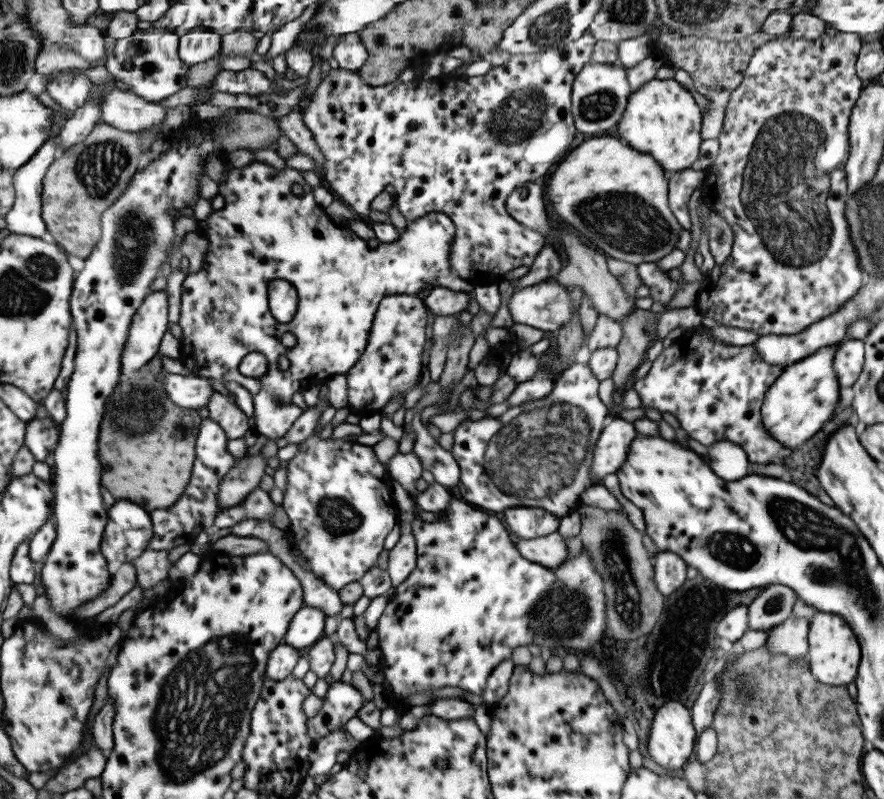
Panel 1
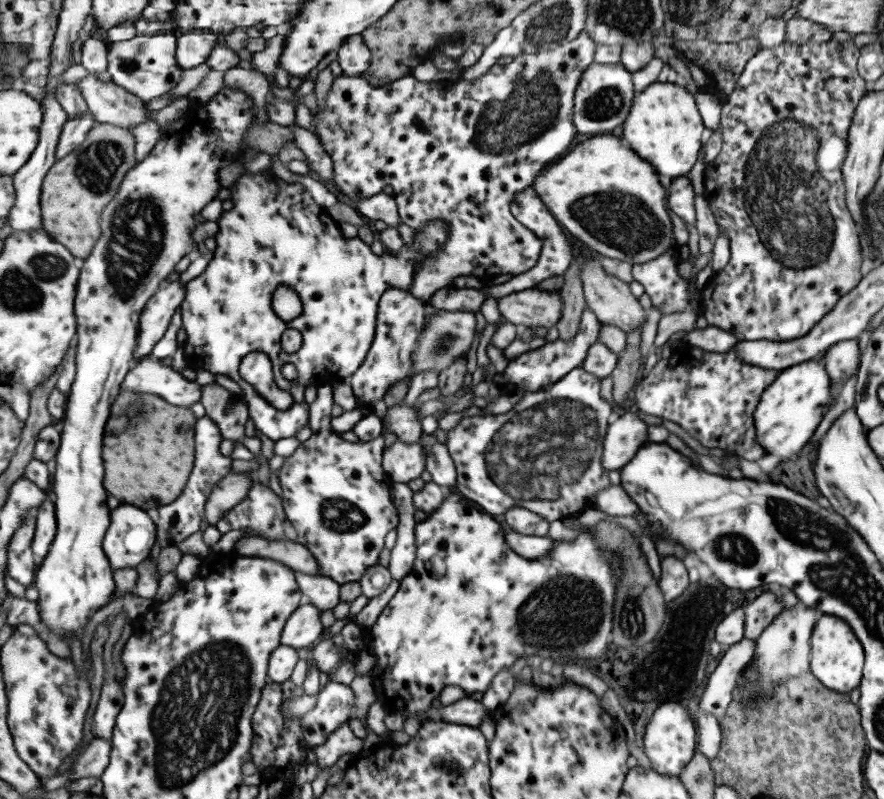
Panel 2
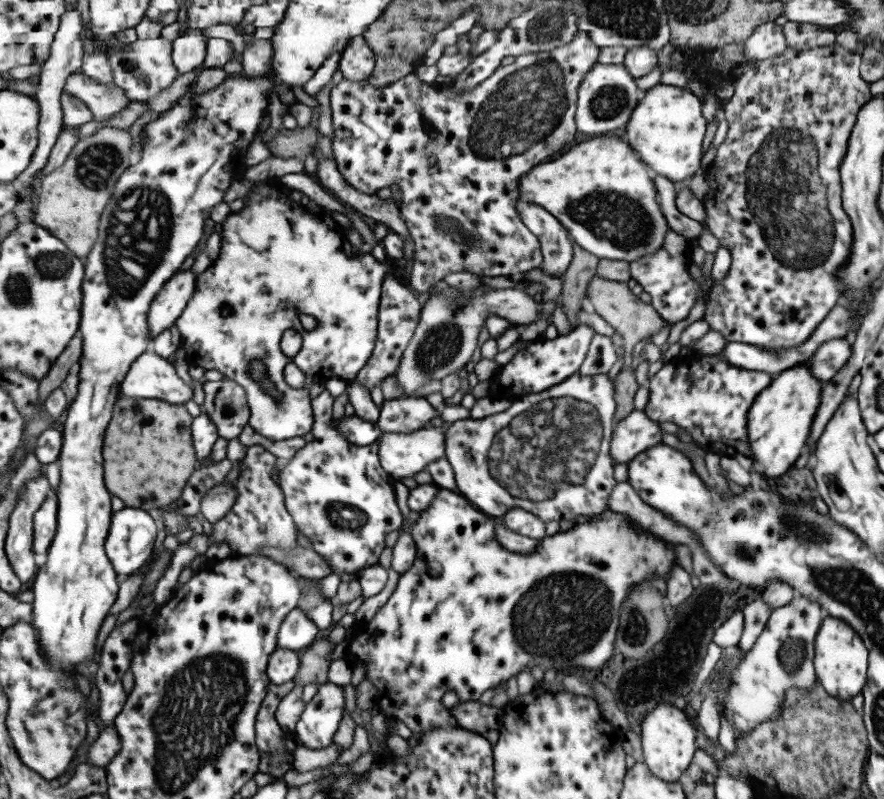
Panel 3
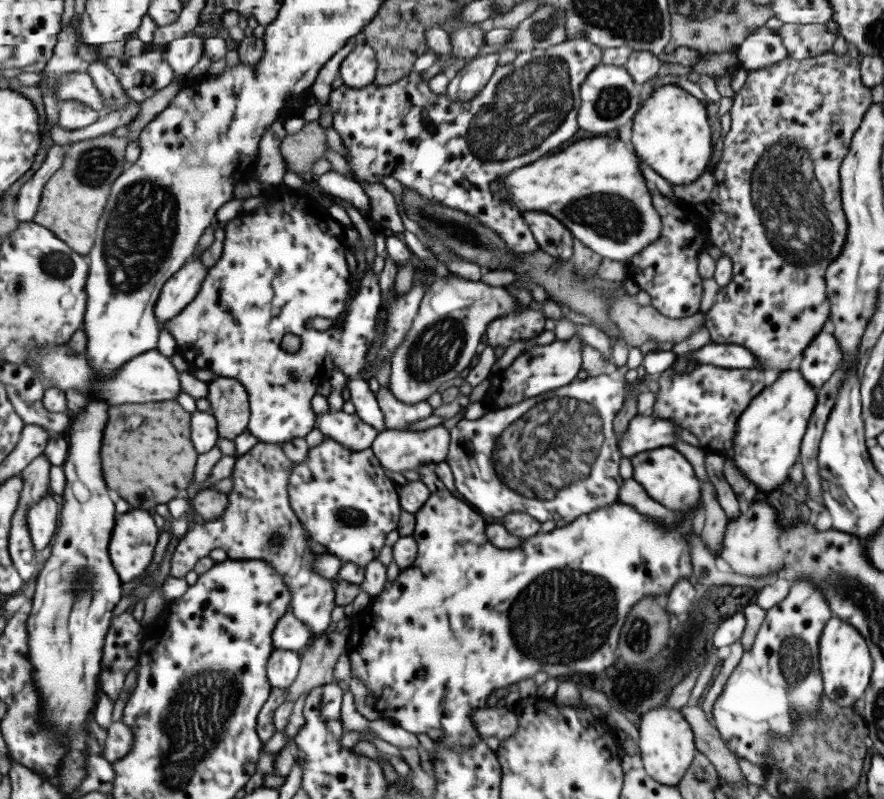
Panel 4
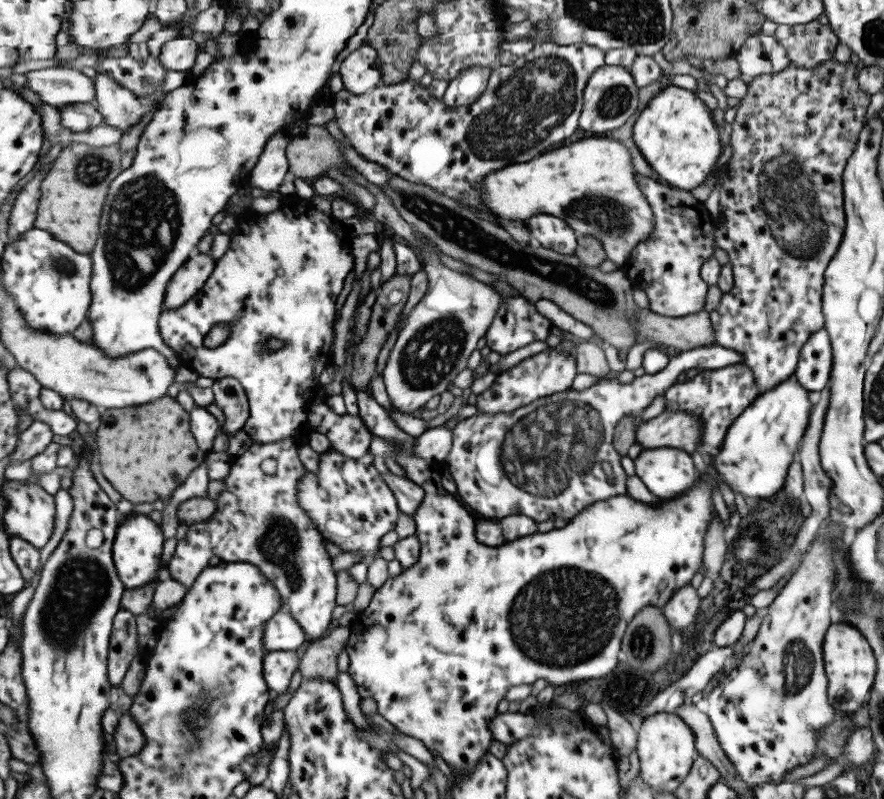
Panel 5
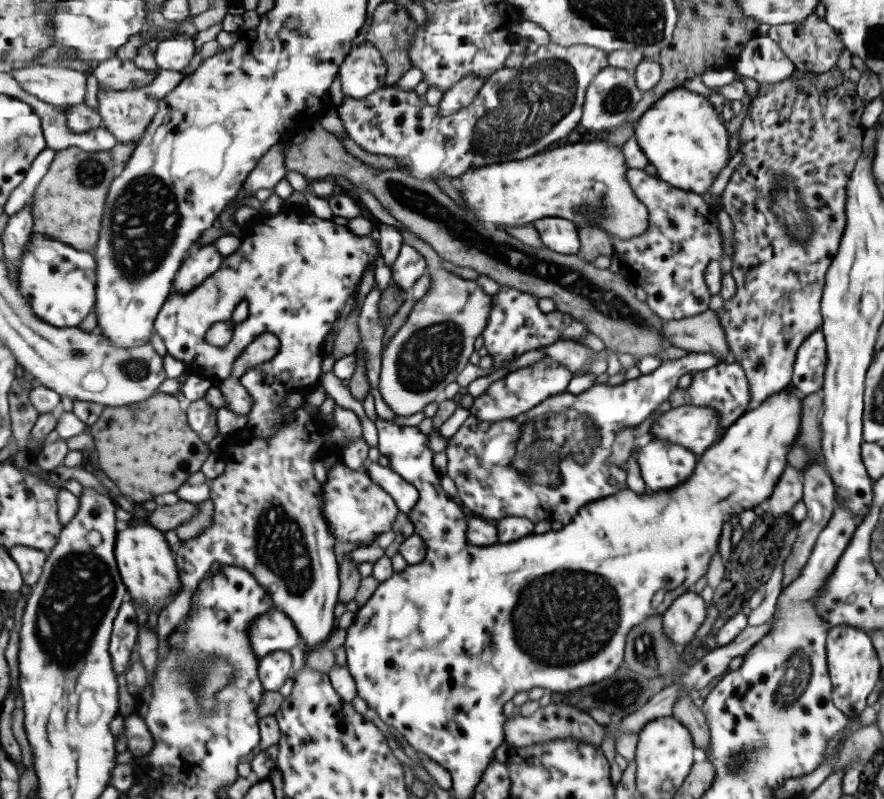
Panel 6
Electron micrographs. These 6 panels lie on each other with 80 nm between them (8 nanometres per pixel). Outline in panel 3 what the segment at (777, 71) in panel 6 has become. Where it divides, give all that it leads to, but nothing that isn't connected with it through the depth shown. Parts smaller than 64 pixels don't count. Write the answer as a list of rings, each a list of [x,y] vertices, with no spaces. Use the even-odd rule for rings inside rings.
[[[773,21],[756,26],[743,44],[747,63],[774,57],[787,47],[782,26]]]

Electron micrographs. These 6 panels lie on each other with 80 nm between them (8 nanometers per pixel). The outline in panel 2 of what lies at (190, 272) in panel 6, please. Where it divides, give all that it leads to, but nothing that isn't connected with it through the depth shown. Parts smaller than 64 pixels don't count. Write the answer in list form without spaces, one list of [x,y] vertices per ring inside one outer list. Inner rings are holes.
[[[173,281],[164,284],[153,297],[147,301],[141,318],[141,334],[138,338],[138,349],[134,352],[134,362],[139,364],[142,358],[151,355],[153,346],[165,336],[175,310],[186,300],[186,284]]]

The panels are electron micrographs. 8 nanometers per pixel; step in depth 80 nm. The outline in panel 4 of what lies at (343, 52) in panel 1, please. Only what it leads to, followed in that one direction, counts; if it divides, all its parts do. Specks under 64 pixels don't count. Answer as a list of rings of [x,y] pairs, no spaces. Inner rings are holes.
[[[362,40],[339,63],[338,75],[342,84],[350,89],[363,89],[372,84],[377,68],[374,50]]]

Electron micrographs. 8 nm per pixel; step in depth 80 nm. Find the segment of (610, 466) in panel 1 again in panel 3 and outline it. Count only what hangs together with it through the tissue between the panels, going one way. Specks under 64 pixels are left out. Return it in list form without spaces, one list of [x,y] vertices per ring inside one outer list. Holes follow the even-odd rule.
[[[633,410],[613,423],[609,456],[615,464],[628,463],[642,450],[661,443],[662,433],[665,432],[659,429],[657,421],[647,418],[641,411]]]

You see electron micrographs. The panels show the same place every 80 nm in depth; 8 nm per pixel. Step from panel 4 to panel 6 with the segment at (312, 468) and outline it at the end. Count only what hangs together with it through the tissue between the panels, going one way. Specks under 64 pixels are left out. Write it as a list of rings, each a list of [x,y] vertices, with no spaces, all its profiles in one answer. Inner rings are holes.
[[[339,457],[330,468],[326,468],[326,477],[318,492],[322,517],[337,541],[356,542],[361,547],[371,545],[379,534],[390,530],[398,513],[393,499],[369,478],[365,467],[351,470]]]

